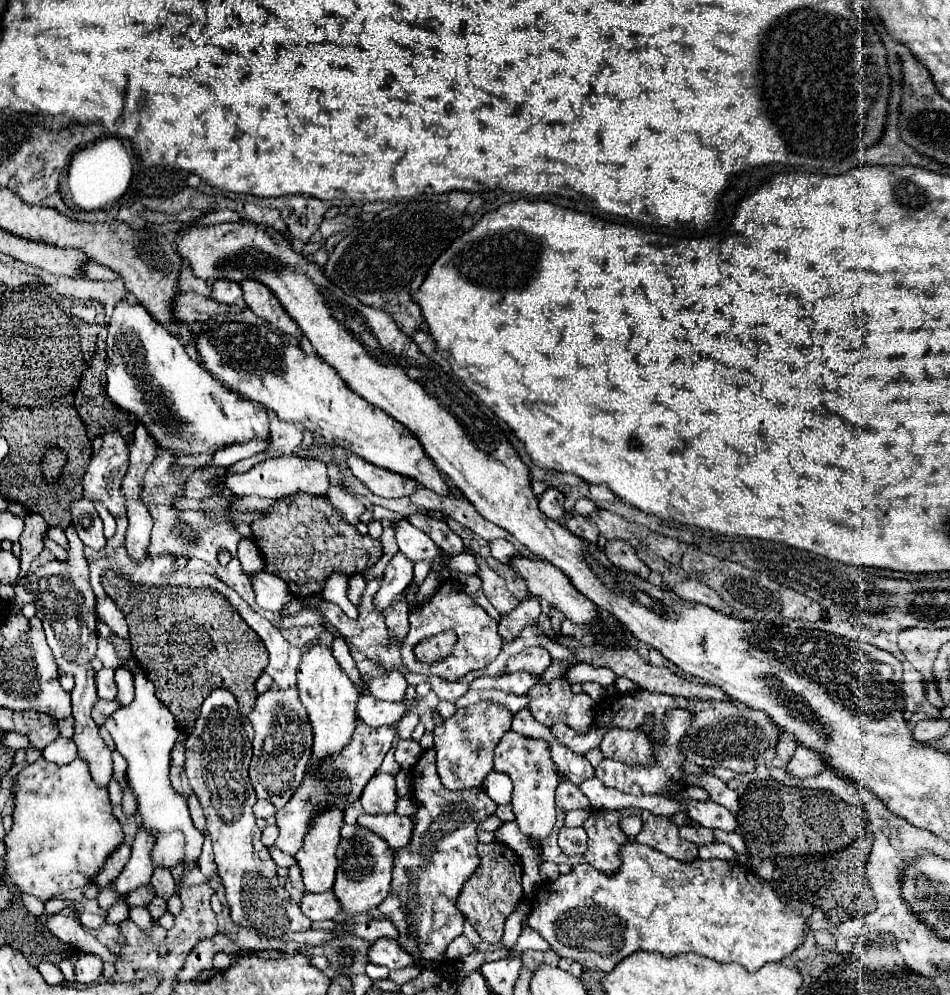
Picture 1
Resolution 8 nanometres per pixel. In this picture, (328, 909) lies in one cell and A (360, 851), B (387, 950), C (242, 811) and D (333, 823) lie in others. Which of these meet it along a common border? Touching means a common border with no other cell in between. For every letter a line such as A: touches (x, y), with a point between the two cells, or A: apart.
A: touches (337, 899)
B: apart
C: touches (304, 913)
D: touches (318, 893)

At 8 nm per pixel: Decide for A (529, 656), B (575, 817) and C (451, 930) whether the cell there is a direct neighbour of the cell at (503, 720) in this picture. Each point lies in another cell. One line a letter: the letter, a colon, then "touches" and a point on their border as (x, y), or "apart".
A: apart
B: apart
C: touches (441, 781)

